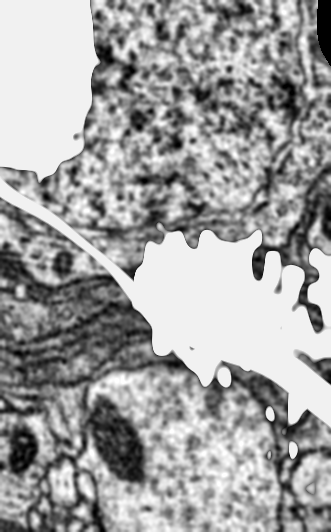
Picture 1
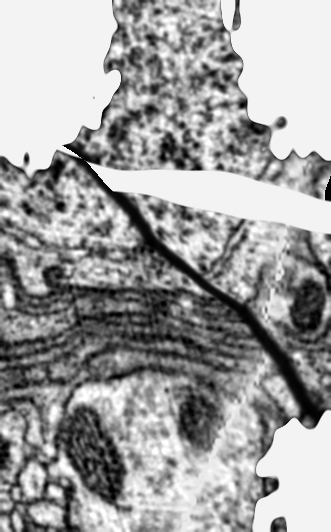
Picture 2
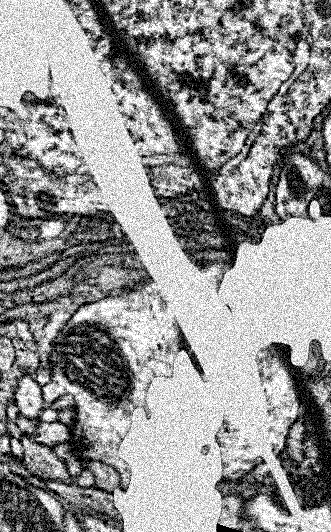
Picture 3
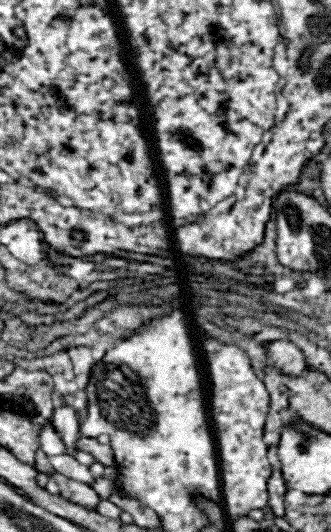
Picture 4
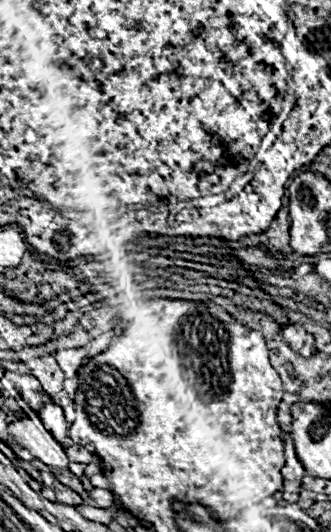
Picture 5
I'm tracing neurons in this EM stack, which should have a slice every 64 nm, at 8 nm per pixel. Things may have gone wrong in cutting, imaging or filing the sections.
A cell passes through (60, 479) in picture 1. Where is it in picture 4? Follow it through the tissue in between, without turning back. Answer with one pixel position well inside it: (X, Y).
(65, 421)

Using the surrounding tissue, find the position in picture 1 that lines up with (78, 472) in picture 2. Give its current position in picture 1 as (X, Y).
(102, 455)

